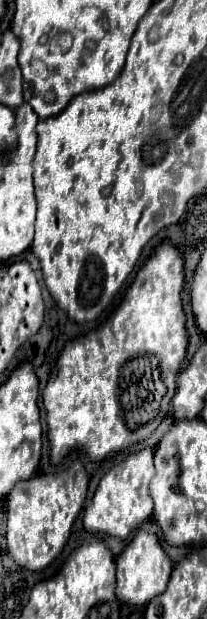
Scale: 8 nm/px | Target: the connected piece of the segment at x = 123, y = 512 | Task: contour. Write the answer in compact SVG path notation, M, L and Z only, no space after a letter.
M153 449L135 451L123 463L113 465L99 481L93 501L85 507L85 513L83 513L85 531L107 533L111 537L125 541L153 513L153 505L149 497L151 473L153 473Z

